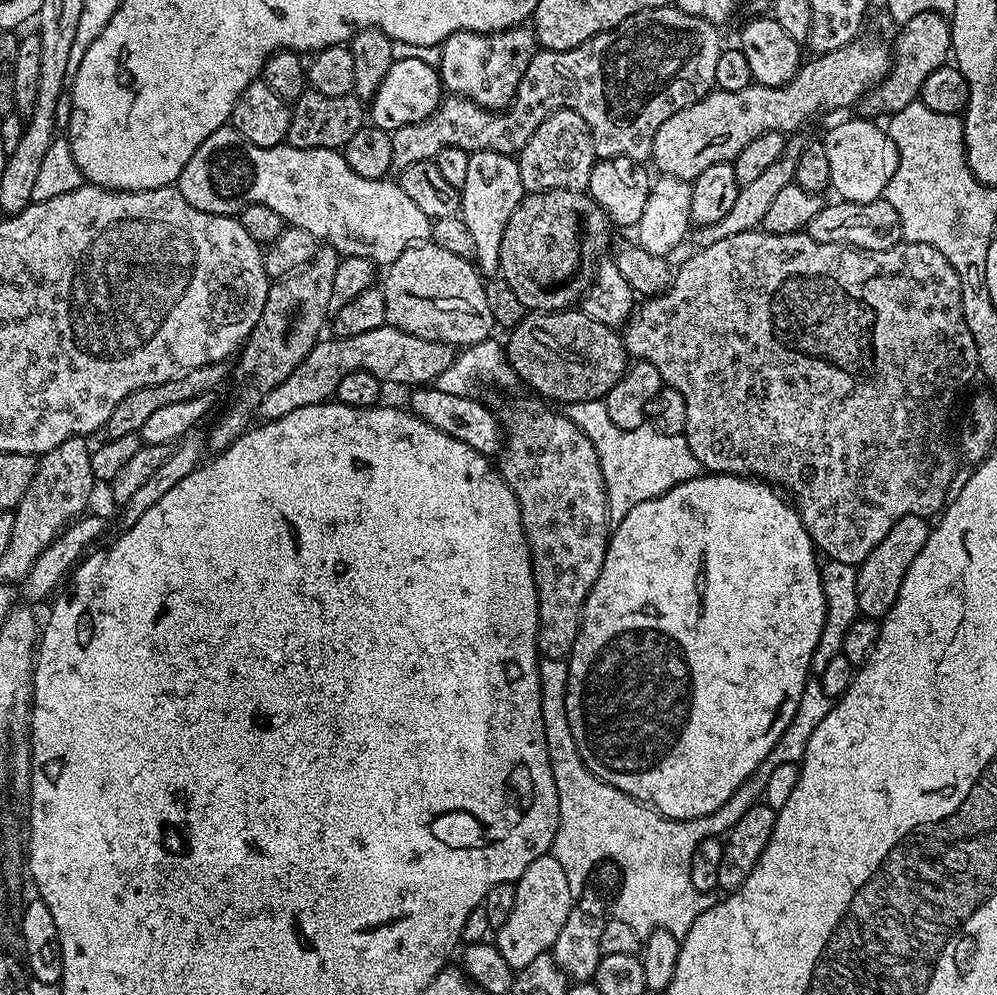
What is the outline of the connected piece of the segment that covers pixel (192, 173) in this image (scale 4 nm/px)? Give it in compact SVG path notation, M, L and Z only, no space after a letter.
M225 126L214 130L194 150L190 162L182 170L178 181L178 187L182 198L190 202L203 212L218 214L219 216L239 217L245 208L255 204L269 207L275 214L281 216L285 225L302 230L310 230L318 242L323 242L338 251L340 256L357 256L358 258L370 258L378 266L387 266L398 259L407 248L417 242L424 242L432 235L432 221L414 201L406 195L399 183L391 179L371 180L362 178L350 170L343 151L334 148L296 148L287 142L267 148L266 146L254 146L238 130L231 126Z

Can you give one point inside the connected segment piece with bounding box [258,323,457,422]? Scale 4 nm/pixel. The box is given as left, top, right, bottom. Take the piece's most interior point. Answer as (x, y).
(394, 357)

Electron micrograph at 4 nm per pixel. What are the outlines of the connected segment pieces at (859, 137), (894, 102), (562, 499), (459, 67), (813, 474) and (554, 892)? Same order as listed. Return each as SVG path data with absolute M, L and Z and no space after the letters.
M864 119L868 120L844 120L822 136L830 162L831 191L836 191L840 200L859 204L881 199L894 170L898 170L898 150L887 131L872 121L875 119Z
M923 12L914 14L914 18L903 21L899 25L900 33L896 36L896 44L891 45L892 65L881 84L876 85L862 101L865 113L884 112L891 114L902 110L902 106L910 106L920 98L922 82L926 82L929 74L934 74L938 66L949 63L952 50L952 25L949 17L942 12Z
M536 403L540 404L520 404L502 416L502 432L506 443L498 457L498 471L518 502L526 542L532 555L540 607L540 629L536 635L537 653L543 658L563 660L572 653L572 647L578 638L584 603L594 582L598 582L598 574L602 570L602 562L608 549L608 495L604 493L602 466L590 438L586 438L583 430L570 422L570 418L563 411L551 412L547 403Z
M517 26L507 28L501 32L459 32L450 34L444 43L439 45L441 60L438 67L441 85L451 95L465 96L468 100L474 101L478 106L493 110L503 110L511 104L530 62L536 57L538 45L536 33L531 27Z
M753 230L742 234L730 234L730 238L722 238L722 242L714 242L710 246L696 250L696 253L681 268L677 267L668 290L658 296L647 297L629 316L628 323L623 325L622 328L622 339L624 341L624 350L633 361L645 360L650 362L650 366L654 366L654 370L658 370L658 374L662 374L665 385L678 390L678 394L682 394L682 398L686 398L684 436L688 440L690 450L694 450L694 458L698 458L701 469L712 474L723 474L725 476L747 476L763 480L773 486L779 486L787 493L796 511L800 513L800 521L806 526L812 543L823 555L825 552L826 555L824 556L828 560L837 560L838 562L859 566L868 557L870 550L874 550L874 546L878 546L878 542L882 542L882 538L886 538L886 534L890 534L890 526L894 526L894 522L898 522L898 518L906 518L907 516L932 518L945 507L944 499L946 498L947 486L954 478L958 467L957 449L955 447L948 448L948 440L944 437L944 431L948 428L948 411L951 410L956 395L975 376L977 378L980 364L974 334L970 334L970 326L966 326L960 279L954 270L954 266L950 266L947 258L938 250L934 250L934 246L901 242L895 244L890 250L862 250L861 248L851 248L848 244L831 244L830 242L812 240L809 238L807 231L795 232L794 234L774 234L763 230Z
M551 854L530 862L530 866L526 866L526 874L522 874L522 878L516 881L515 885L514 911L510 918L506 918L502 927L495 929L494 943L508 965L519 970L551 949L558 938L558 930L562 930L562 925L572 912L574 897L570 882L566 882L566 873Z

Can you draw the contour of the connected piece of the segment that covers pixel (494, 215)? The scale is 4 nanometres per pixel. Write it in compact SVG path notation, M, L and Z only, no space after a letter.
M496 156L489 164L473 162L468 167L466 182L460 190L461 220L466 222L466 230L470 230L474 238L475 265L485 277L492 278L499 273L500 255L502 254L502 230L506 230L506 222L510 222L510 214L525 198L522 186L520 165L510 162L507 156Z

